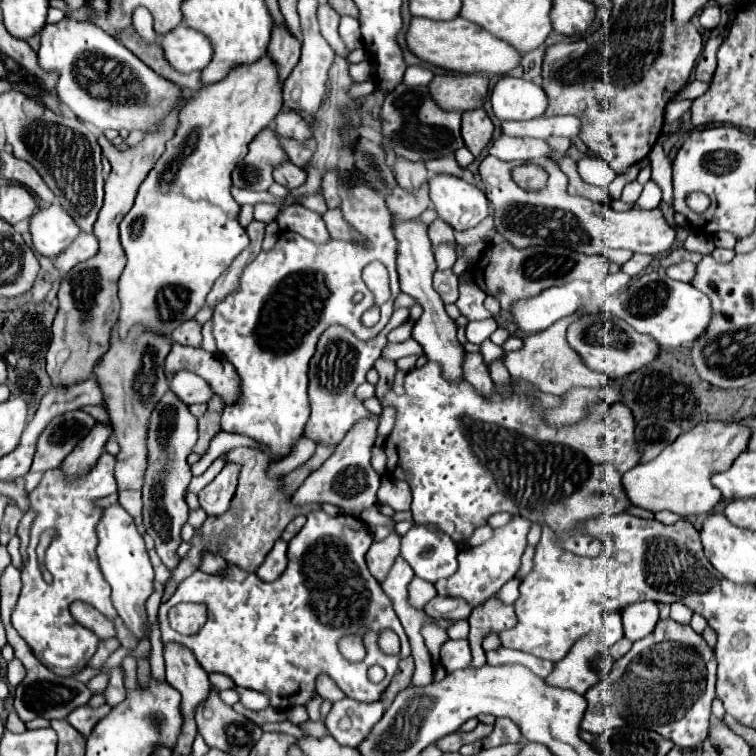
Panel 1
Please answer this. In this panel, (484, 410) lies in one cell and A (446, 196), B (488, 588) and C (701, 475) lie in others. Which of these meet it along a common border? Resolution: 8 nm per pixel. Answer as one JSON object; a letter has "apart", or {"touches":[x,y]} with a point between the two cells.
{"A":"apart","B":{"touches":[522,516]},"C":{"touches":[633,467]}}

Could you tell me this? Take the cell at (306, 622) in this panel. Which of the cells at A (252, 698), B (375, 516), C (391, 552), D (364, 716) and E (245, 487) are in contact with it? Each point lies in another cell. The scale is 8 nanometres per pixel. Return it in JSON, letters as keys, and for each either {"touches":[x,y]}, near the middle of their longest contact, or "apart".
{"A":{"touches":[256,691]},"B":{"touches":[364,522]},"C":{"touches":[367,565]},"D":{"touches":[362,701]},"E":{"touches":[179,584]}}

